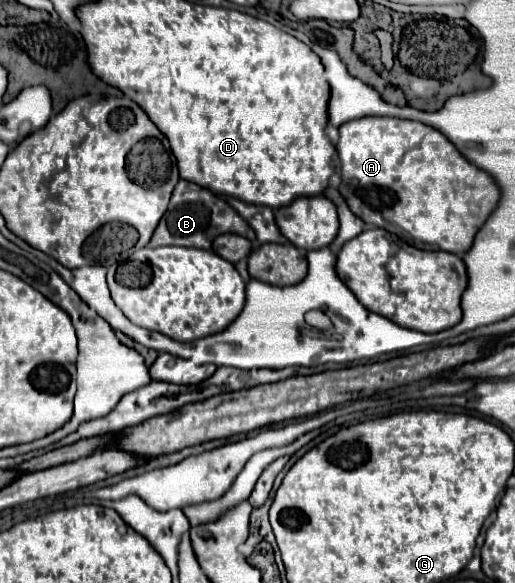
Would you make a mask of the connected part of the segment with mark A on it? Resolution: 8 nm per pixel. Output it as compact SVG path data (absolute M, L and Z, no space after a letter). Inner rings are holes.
M361 117L339 127L337 153L341 161L339 193L349 209L365 223L381 227L401 241L429 251L465 253L475 237L479 225L491 215L499 201L499 187L495 181L475 165L471 165L443 133L419 121L405 121L395 117Z

